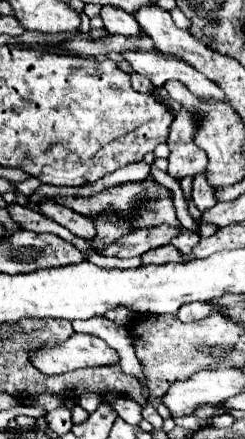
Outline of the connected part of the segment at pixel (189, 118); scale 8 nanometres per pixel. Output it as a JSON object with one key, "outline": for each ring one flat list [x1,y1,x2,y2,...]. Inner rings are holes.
{"outline":[[186,108,180,110,180,114,176,116,176,120,170,126,170,136,168,136,168,146,172,148,170,156,168,156,168,174,174,176,198,176,206,170,206,152,202,152,202,148,198,148,192,142,192,126,196,126,194,122,194,114]]}

